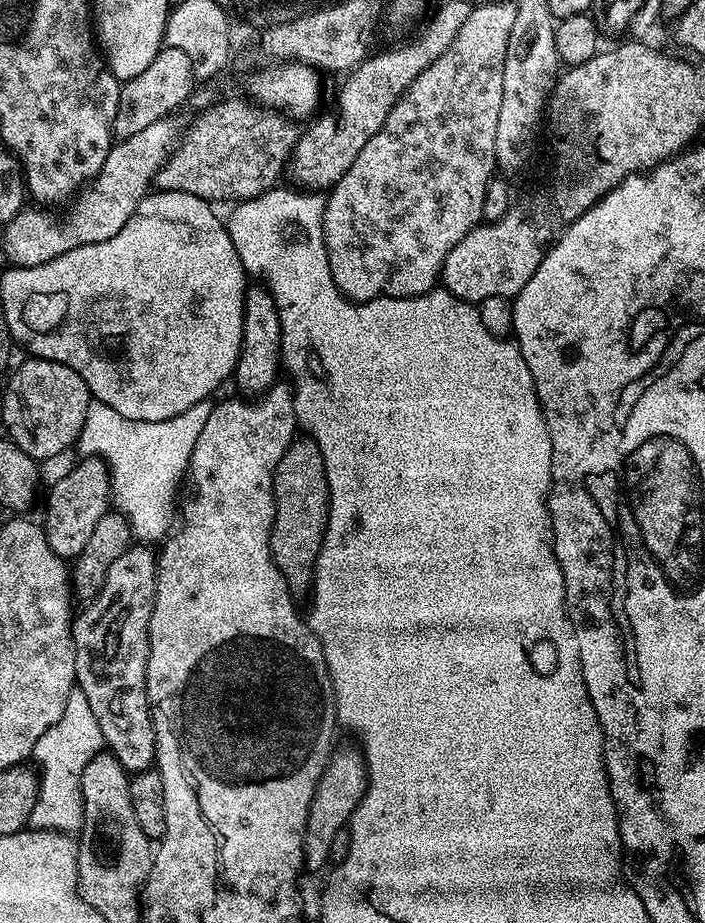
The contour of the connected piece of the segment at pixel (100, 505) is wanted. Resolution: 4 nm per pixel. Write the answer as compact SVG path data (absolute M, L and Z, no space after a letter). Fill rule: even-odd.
M98 456L81 459L74 466L74 470L70 470L70 474L62 478L62 482L47 489L46 495L48 509L44 512L42 527L50 542L50 550L54 550L54 554L61 556L65 562L75 561L76 556L82 554L98 518L102 518L102 514L110 510L112 483L108 464Z

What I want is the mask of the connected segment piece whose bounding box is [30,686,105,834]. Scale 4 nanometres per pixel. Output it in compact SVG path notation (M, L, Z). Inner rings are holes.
M78 686L70 690L66 698L66 710L62 710L62 718L38 738L34 753L35 767L38 769L40 789L36 805L32 811L31 827L46 832L79 833L84 826L84 803L80 779L82 770L86 770L86 762L94 758L105 747L102 730L98 730L98 722L90 711L90 698L82 694Z

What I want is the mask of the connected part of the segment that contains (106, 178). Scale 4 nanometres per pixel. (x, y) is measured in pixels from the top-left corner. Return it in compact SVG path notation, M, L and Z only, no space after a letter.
M162 118L158 122L150 122L146 130L138 130L138 134L125 136L119 142L113 143L95 180L81 188L67 205L69 208L64 220L59 220L52 213L55 211L45 210L40 206L21 208L3 229L7 263L18 268L42 266L58 258L58 254L66 254L66 250L114 238L114 234L118 234L122 226L126 226L138 202L142 202L142 198L148 195L158 170L167 162L168 155L176 147L182 132L179 127L176 129L174 121L172 118Z

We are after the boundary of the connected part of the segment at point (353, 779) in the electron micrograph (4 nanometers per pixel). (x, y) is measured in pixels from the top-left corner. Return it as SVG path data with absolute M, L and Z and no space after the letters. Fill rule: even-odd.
M344 748L333 751L328 757L328 765L324 767L322 778L316 787L316 793L312 799L312 805L308 811L308 821L304 831L304 868L307 871L320 872L324 867L327 869L330 864L330 842L333 841L334 834L338 830L346 827L349 820L352 819L354 810L360 805L360 800L364 796L364 791L368 789L368 767L364 765L364 757L359 751L351 752Z

